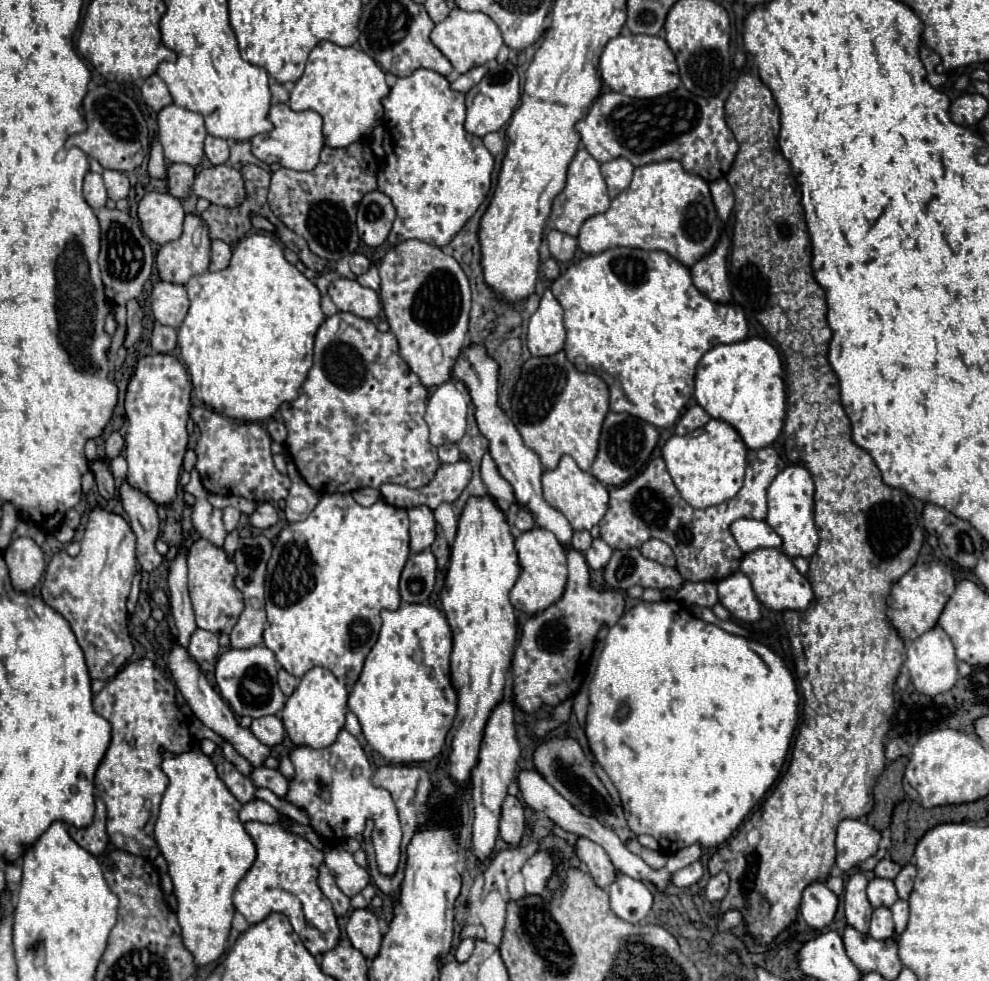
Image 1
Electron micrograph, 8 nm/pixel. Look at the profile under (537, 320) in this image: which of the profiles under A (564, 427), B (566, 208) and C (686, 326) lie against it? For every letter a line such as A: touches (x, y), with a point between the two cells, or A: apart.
A: touches (545, 355)
B: apart
C: touches (563, 314)

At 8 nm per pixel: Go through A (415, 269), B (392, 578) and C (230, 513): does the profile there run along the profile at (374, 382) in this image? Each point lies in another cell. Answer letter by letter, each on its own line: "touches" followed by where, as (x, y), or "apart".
A: touches (406, 362)
B: touches (337, 492)
C: apart

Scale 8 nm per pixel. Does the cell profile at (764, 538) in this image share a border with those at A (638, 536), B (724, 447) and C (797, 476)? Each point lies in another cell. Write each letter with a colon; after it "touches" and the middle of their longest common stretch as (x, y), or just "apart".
A: touches (733, 535)
B: apart
C: touches (775, 532)

